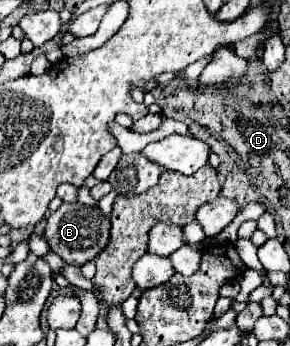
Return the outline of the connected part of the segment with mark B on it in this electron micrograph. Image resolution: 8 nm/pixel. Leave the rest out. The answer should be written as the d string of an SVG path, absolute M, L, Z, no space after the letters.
M62 203L46 221L44 237L58 257L62 257L68 265L84 265L98 255L98 249L106 245L110 237L110 219L102 215L100 207L86 207L82 203Z

